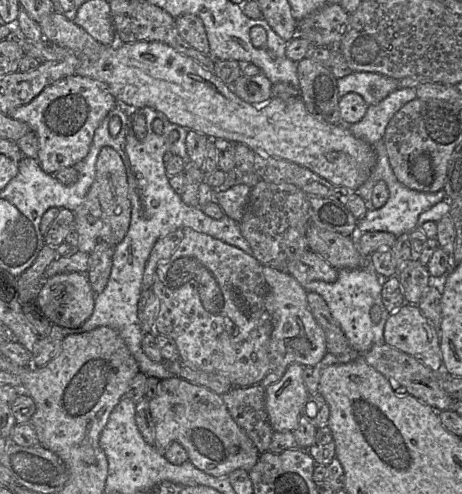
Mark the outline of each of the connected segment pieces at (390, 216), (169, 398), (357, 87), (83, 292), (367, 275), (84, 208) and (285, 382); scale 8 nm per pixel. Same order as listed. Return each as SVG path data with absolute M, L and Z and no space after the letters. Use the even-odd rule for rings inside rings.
M388 167L388 171L385 171L384 177L381 180L387 184L389 198L383 207L379 209L370 208L365 217L358 220L358 233L389 232L397 237L403 234L410 234L417 228L418 218L421 213L446 199L446 193L443 189L435 193L425 193L406 187L396 178L391 167Z
M176 375L159 380L157 394L149 400L149 409L155 427L154 447L164 451L172 442L180 443L187 452L188 461L211 476L227 477L236 469L249 472L258 461L258 449L233 419L222 396L204 386L193 384Z
M352 72L339 78L338 93L343 97L355 92L363 97L368 105L375 105L399 88L398 79L375 72Z
M73 271L45 278L36 300L52 324L78 328L92 315L96 295L87 273Z
M371 268L337 269L338 277L333 283L311 281L303 285L307 292L316 292L327 303L332 317L339 324L345 334L351 349L359 353L366 353L374 346L385 344L384 328L390 313L382 302L383 279ZM378 306L382 312L381 320L374 323L371 319L371 310Z
M112 147L101 149L96 162L96 177L84 202L74 211L79 233L76 248L90 254L100 242L119 244L128 232L131 221L131 202L125 164Z
M290 364L279 381L266 387L266 411L274 431L294 431L309 394L303 382L304 367Z

